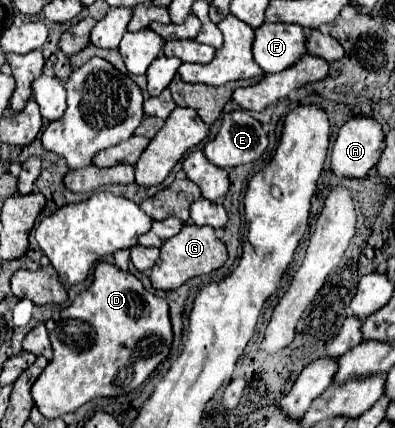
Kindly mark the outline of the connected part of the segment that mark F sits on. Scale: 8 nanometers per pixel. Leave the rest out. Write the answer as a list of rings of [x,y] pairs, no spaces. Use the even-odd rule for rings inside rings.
[[[265,22],[255,30],[253,58],[265,74],[283,72],[307,54],[305,36],[297,24]]]

